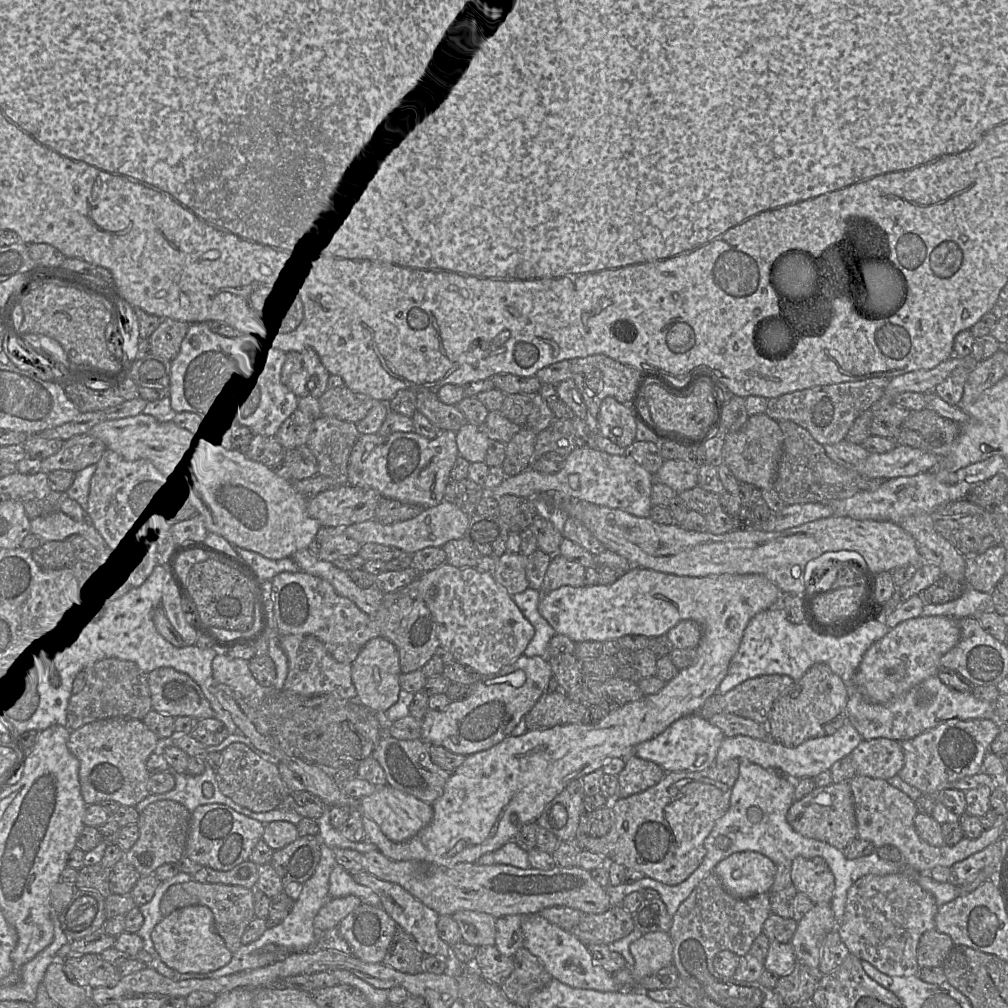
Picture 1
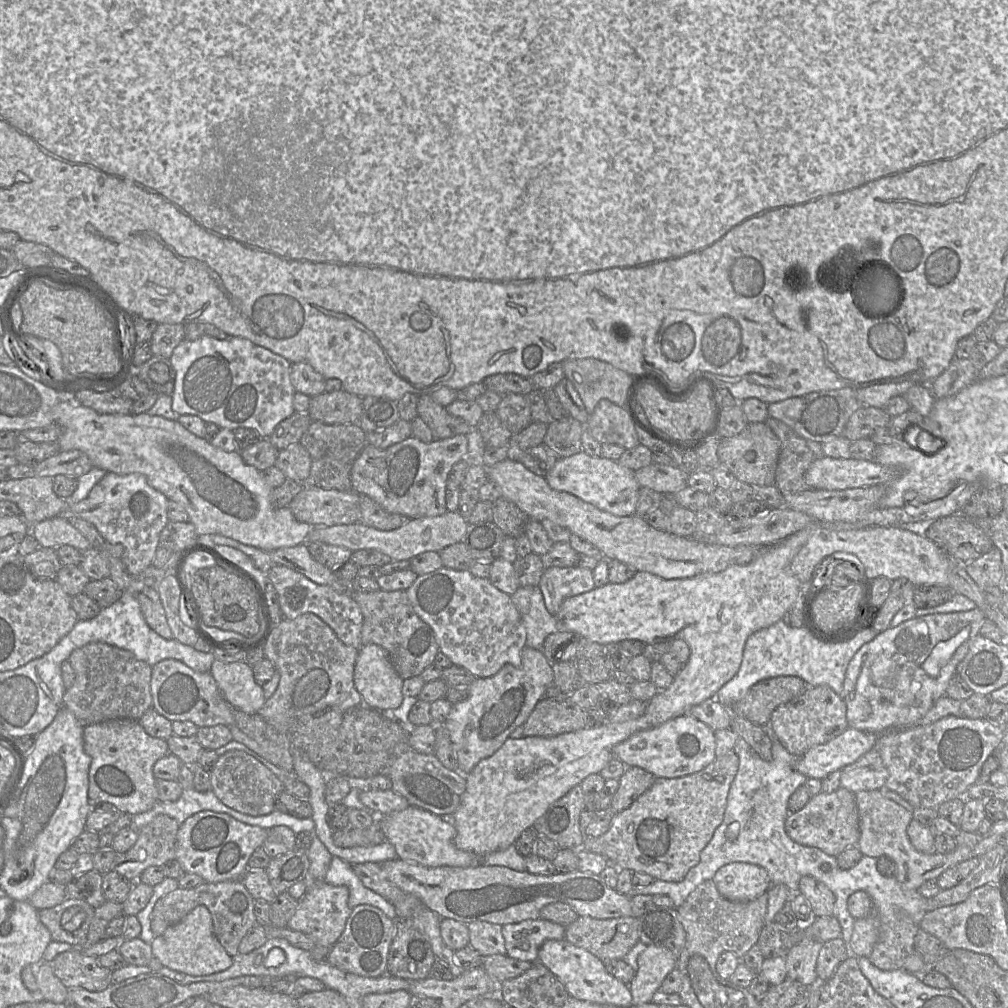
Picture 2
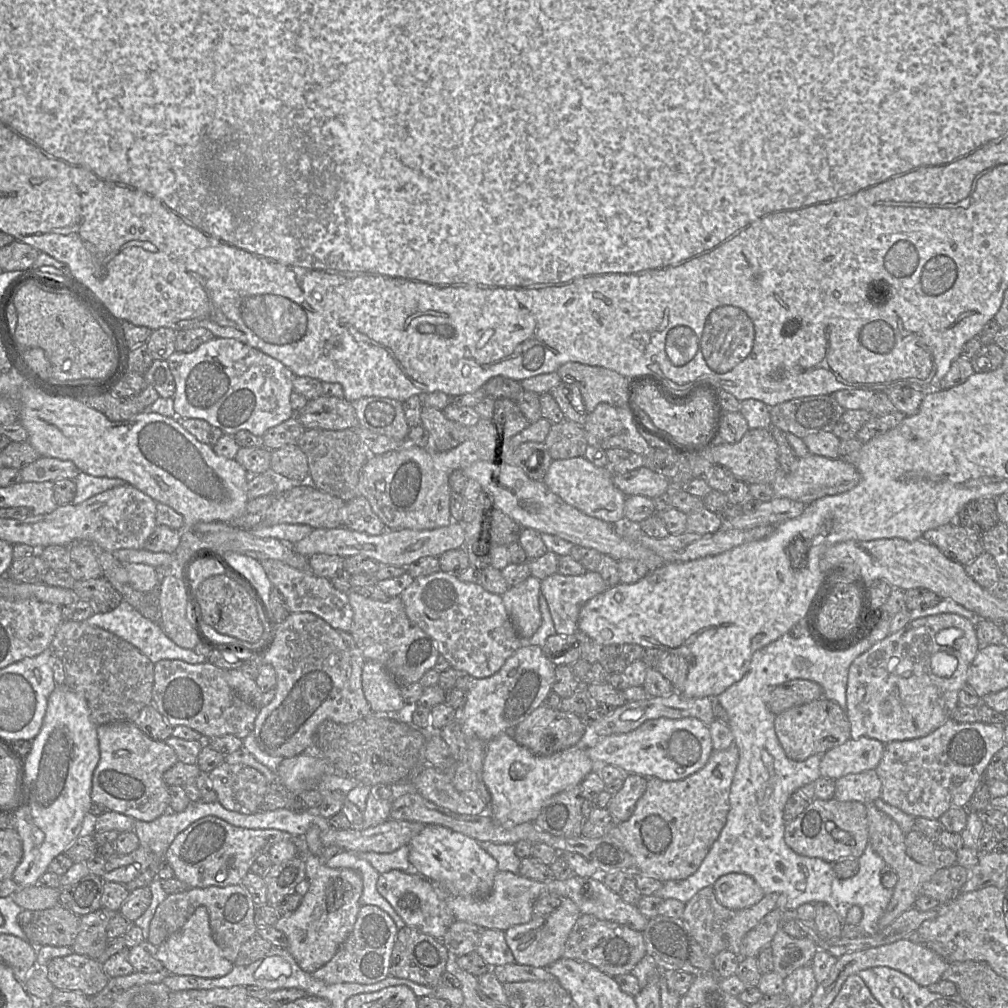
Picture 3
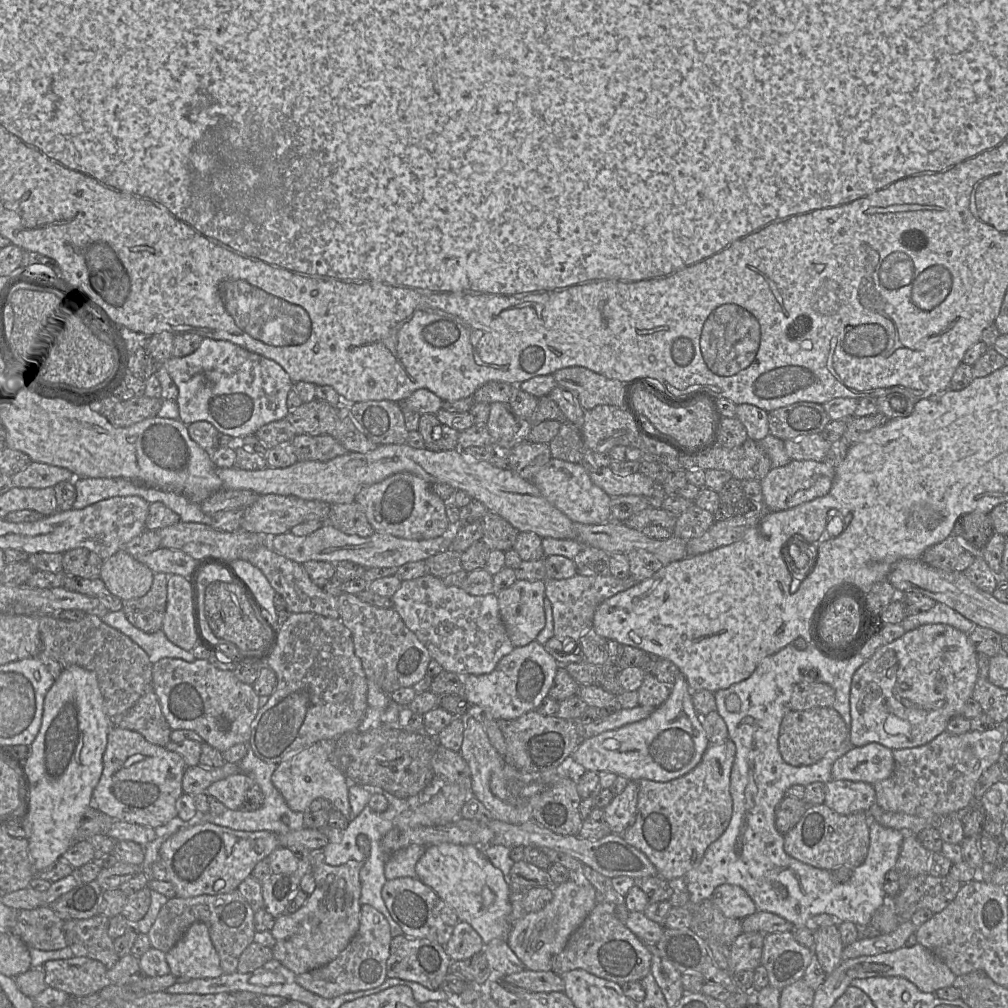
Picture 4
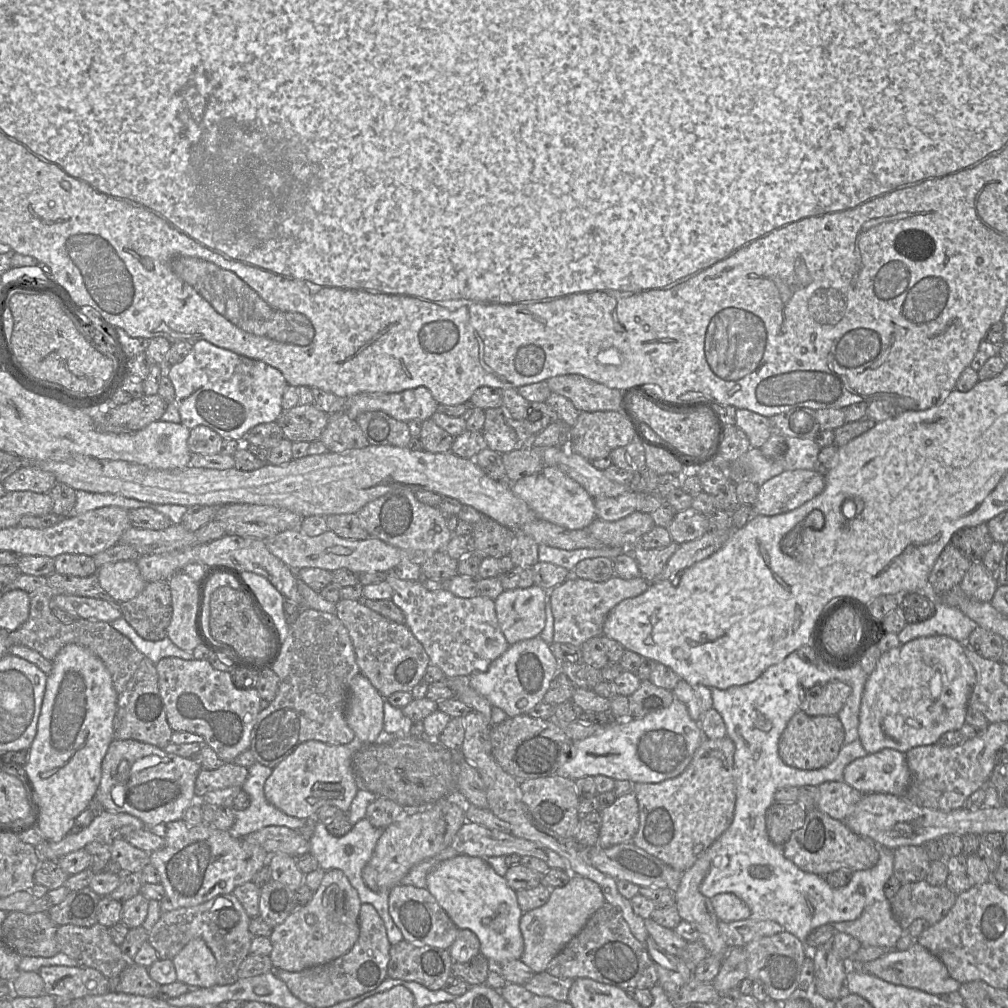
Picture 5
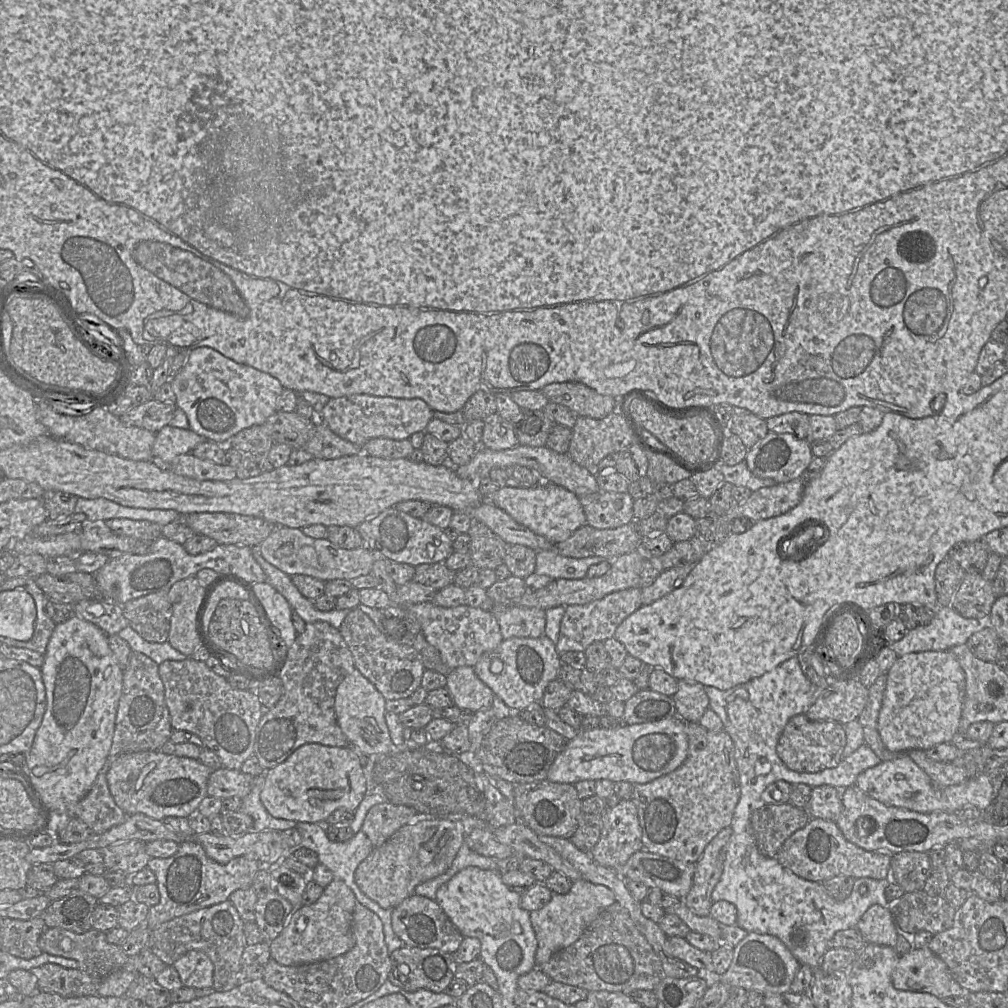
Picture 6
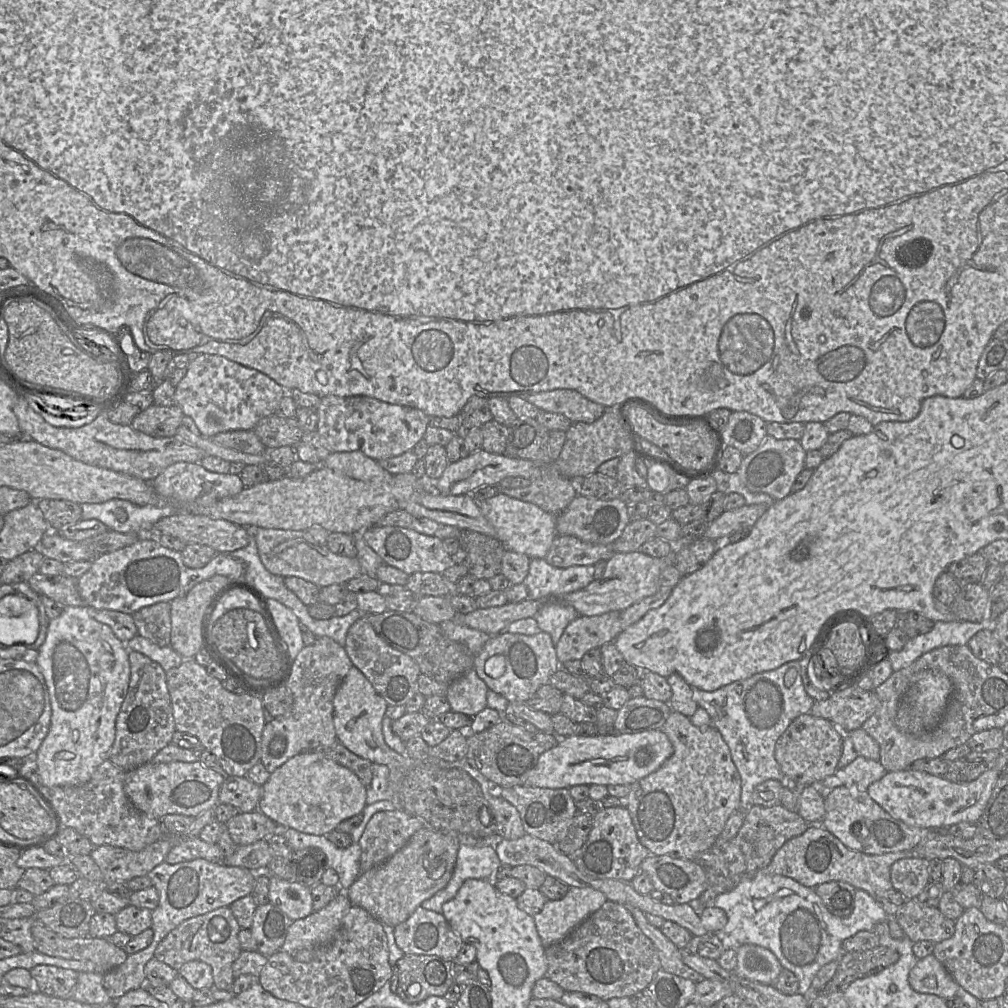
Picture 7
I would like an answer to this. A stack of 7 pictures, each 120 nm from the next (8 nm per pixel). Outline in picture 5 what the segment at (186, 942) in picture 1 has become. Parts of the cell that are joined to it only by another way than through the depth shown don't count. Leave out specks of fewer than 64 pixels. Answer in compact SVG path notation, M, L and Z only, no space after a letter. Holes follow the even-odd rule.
M203 939L189 941L172 962L182 983L201 988L216 984L216 959Z

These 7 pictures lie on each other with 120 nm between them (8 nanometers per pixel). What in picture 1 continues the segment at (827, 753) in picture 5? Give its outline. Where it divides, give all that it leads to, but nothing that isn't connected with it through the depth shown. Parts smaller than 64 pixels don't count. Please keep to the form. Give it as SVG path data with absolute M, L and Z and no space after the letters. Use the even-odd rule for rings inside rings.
M813 665L774 702L767 721L768 739L787 747L796 747L809 739L834 734L848 722L848 695L849 687L828 665Z

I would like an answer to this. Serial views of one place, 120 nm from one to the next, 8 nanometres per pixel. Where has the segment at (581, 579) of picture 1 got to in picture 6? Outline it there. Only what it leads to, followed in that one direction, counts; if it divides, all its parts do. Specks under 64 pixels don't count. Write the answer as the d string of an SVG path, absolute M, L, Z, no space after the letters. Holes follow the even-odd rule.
M629 588L610 593L602 599L585 605L568 605L560 623L556 650L559 654L568 651L584 652L587 647L596 641L604 642L613 638L617 627L641 604L641 588Z

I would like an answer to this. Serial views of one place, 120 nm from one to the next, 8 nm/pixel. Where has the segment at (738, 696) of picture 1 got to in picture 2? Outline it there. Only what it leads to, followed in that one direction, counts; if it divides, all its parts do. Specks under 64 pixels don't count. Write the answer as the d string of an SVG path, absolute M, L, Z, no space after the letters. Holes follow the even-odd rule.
M778 676L759 681L753 685L744 698L729 707L732 715L743 717L760 726L768 726L772 713L779 706L786 704L800 696L808 686L796 676Z

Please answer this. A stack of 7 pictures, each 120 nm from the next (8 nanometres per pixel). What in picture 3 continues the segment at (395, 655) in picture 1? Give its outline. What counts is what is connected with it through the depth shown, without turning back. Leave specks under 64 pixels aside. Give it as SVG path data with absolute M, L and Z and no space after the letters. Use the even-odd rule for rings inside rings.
M365 660L361 683L363 694L372 711L398 712L404 706L400 687L380 663Z

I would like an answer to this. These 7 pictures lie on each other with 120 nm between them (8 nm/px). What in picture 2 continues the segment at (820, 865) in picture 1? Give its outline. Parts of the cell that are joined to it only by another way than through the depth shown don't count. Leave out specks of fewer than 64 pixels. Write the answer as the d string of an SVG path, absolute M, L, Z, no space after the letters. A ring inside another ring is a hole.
M803 876L798 893L810 903L814 917L833 916L835 895L824 883L811 876Z

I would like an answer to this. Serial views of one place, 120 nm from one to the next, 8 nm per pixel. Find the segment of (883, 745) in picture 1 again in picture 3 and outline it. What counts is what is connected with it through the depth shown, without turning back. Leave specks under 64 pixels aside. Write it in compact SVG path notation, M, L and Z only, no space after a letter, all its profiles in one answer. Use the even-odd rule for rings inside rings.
M876 770L848 774L835 781L834 798L842 801L874 803L881 797L882 783Z

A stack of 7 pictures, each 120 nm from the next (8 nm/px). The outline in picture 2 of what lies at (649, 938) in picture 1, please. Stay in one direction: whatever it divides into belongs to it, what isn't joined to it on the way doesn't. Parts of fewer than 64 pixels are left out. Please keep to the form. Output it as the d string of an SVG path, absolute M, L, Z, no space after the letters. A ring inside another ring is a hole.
M648 945L638 957L638 970L629 984L633 1005L652 1002L654 993L676 966L677 958L670 950Z

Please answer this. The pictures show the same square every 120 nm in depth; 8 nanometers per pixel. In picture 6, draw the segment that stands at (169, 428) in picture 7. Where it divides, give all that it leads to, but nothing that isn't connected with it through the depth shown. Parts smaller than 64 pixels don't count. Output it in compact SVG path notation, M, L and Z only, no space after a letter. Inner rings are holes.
M151 398L143 404L133 406L120 415L119 419L126 425L156 433L169 425L176 408L176 403L164 403Z

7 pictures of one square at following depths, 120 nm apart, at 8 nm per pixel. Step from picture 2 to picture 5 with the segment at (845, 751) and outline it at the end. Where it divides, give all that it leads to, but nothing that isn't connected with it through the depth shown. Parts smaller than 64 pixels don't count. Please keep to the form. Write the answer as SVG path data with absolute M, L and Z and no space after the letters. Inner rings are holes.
M886 748L858 758L845 767L843 781L862 794L887 793L904 797L910 784L910 771L905 753Z

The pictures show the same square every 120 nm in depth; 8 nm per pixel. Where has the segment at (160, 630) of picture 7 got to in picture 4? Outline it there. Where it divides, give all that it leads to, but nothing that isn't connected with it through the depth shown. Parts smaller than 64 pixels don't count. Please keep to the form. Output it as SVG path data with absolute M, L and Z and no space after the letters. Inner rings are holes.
M154 573L150 590L142 597L123 601L127 619L138 629L153 633L162 628L167 605L168 575Z

